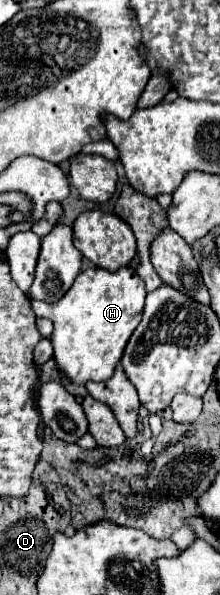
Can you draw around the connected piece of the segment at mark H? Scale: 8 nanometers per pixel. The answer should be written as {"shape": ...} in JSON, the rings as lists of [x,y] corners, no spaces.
{"shape":[[[123,267],[115,273],[105,271],[105,269],[85,269],[77,275],[73,287],[63,295],[63,299],[59,299],[53,305],[47,305],[43,301],[33,301],[33,311],[37,317],[47,317],[53,321],[55,331],[51,335],[51,343],[55,349],[55,361],[59,365],[59,369],[73,381],[73,383],[81,383],[85,385],[87,381],[105,381],[107,377],[113,375],[115,365],[121,359],[121,353],[131,337],[131,333],[135,331],[135,327],[141,323],[141,315],[143,315],[143,303],[145,303],[145,285],[143,279],[135,273],[135,269],[131,267]]]}

